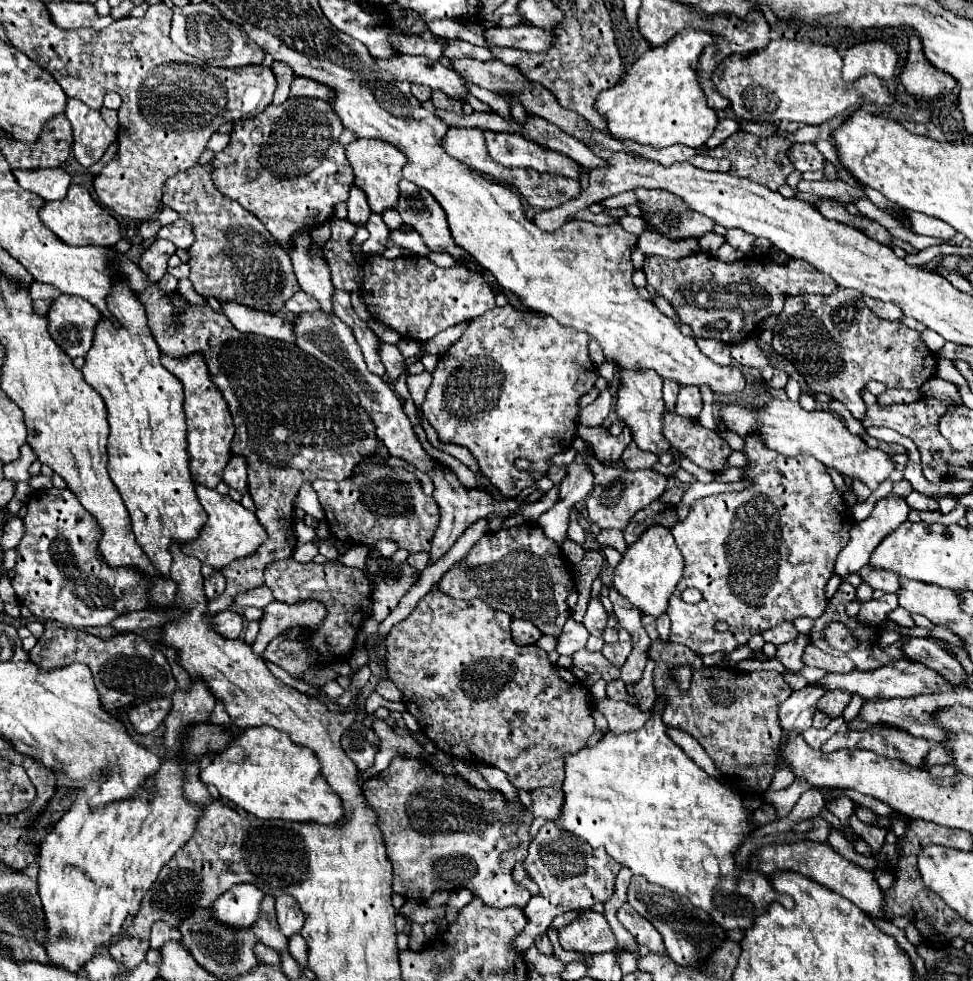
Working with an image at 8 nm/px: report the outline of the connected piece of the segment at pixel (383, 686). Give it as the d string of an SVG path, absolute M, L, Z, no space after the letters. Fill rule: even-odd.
M382 681L376 685L376 691L388 699L388 701L402 701L402 693L398 691L398 687L392 681Z

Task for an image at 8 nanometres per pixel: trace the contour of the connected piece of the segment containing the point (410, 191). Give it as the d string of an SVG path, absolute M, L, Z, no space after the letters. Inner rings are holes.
M402 179L396 211L406 225L412 225L422 235L432 251L446 251L458 259L468 257L466 251L454 243L442 207L426 189Z

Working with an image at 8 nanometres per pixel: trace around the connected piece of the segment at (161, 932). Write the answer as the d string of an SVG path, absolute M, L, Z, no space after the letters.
M158 921L158 923L154 923L154 927L152 927L152 939L150 939L150 947L152 949L160 949L166 941L178 941L180 939L180 933L178 933L178 929L176 927L170 927L168 923L164 923L164 921Z

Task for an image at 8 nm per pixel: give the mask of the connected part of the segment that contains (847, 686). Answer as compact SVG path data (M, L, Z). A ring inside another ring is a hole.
M904 659L902 661L892 661L890 665L880 667L876 671L868 671L868 673L862 673L862 671L852 671L852 673L846 673L846 675L826 673L818 681L818 687L826 687L826 691L842 689L842 691L848 691L852 695L862 697L864 701L866 699L884 699L884 697L892 697L892 699L894 697L916 697L916 695L922 695L922 693L940 691L944 685L948 685L948 681L942 675L938 675L936 671L928 669L922 663L904 661Z

